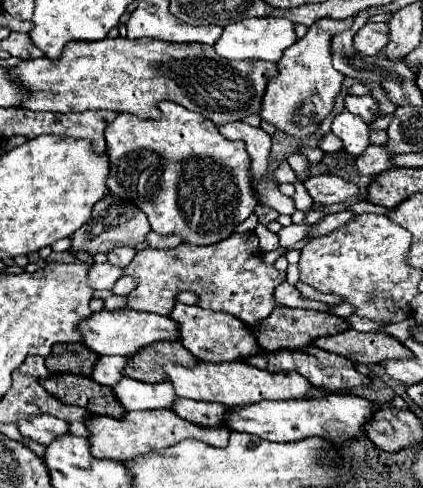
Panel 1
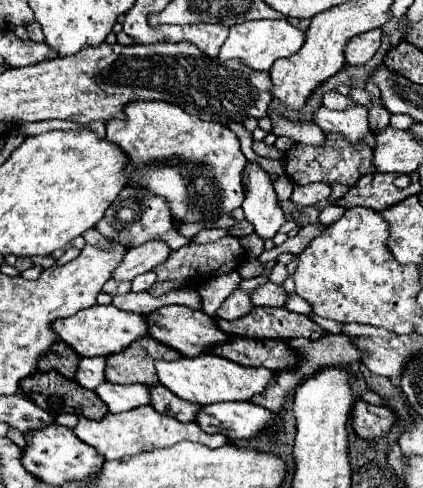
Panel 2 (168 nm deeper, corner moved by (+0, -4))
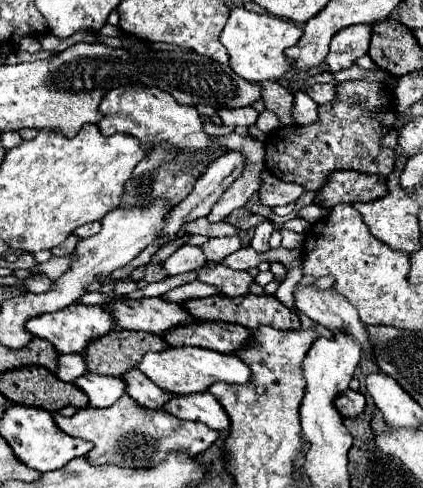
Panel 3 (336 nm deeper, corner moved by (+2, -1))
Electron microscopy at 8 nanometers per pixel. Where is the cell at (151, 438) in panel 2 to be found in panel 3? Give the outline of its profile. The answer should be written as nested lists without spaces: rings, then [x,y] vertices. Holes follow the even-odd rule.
[[[127,394],[121,396],[109,408],[79,408],[71,418],[61,416],[59,412],[53,412],[53,420],[55,420],[55,424],[59,424],[59,428],[65,434],[93,442],[93,448],[85,454],[85,458],[89,460],[89,464],[97,464],[97,466],[117,464],[117,466],[125,466],[125,468],[153,468],[169,452],[197,456],[219,438],[217,430],[211,430],[209,426],[205,426],[201,422],[185,422],[165,410],[149,410],[145,406],[139,406]],[[129,434],[137,434],[151,444],[149,446],[131,446],[127,442]]]

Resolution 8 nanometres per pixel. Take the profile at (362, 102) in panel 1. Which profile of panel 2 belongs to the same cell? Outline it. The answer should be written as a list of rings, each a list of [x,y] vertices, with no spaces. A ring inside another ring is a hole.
[[[331,91],[323,97],[323,105],[329,107],[329,109],[349,109],[349,107],[355,105],[355,101],[351,97],[345,97],[345,95],[337,93],[337,91]]]

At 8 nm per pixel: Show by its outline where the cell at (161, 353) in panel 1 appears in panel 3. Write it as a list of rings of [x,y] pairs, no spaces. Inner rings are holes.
[[[113,328],[105,336],[99,336],[87,344],[83,356],[89,372],[123,376],[129,368],[137,366],[147,352],[161,352],[165,348],[169,348],[169,344],[161,336]]]

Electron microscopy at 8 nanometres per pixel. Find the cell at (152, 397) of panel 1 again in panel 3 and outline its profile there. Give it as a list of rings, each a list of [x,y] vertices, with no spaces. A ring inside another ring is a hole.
[[[87,372],[85,376],[73,380],[71,384],[75,384],[81,392],[87,394],[91,408],[105,408],[125,394],[125,382],[115,376]]]

